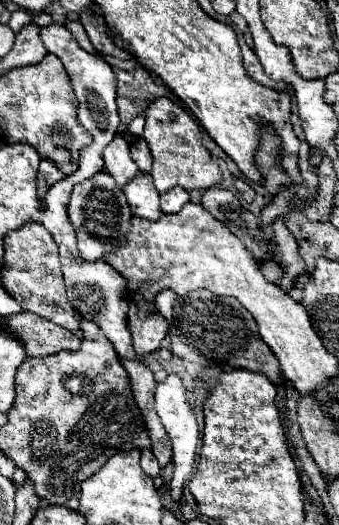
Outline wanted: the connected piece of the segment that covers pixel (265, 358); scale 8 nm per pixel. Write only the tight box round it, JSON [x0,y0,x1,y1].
[170,288,296,458]

